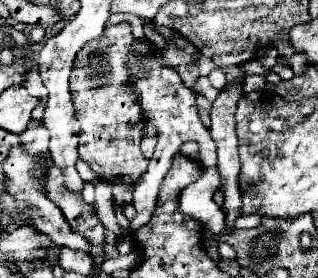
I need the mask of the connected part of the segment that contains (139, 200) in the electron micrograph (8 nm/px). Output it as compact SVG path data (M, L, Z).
M156 56L156 68L144 68L144 72L146 72L146 76L132 80L132 84L128 84L128 88L132 88L132 92L136 92L138 102L140 102L138 106L142 108L144 118L158 128L158 144L156 144L156 150L154 150L154 156L150 158L146 174L134 184L132 206L136 208L136 216L130 220L132 230L144 226L150 220L150 216L154 212L154 206L156 206L158 190L162 186L162 180L164 180L166 172L170 170L170 160L186 140L198 142L200 158L204 158L205 168L217 166L216 144L210 136L210 130L204 128L204 124L198 116L196 94L190 88L184 86L178 70L172 68L172 66L164 66L162 56Z

